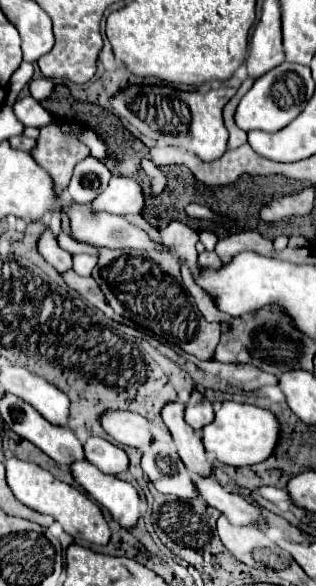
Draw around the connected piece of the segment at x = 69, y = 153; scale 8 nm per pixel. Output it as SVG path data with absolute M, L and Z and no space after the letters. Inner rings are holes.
M51 123L41 127L41 135L31 149L31 155L51 173L53 181L57 181L57 189L67 189L73 167L89 155L89 147L71 133L63 133L61 125Z

